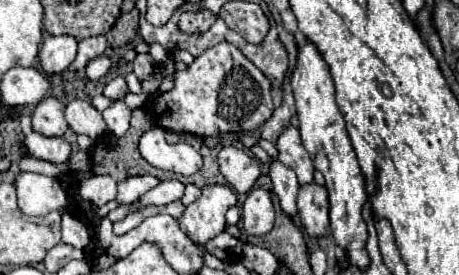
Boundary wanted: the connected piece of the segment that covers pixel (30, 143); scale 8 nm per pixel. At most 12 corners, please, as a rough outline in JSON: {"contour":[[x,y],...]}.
{"contour":[[31,115],[21,117],[25,147],[31,157],[65,163],[71,143],[45,137],[31,127]]}

